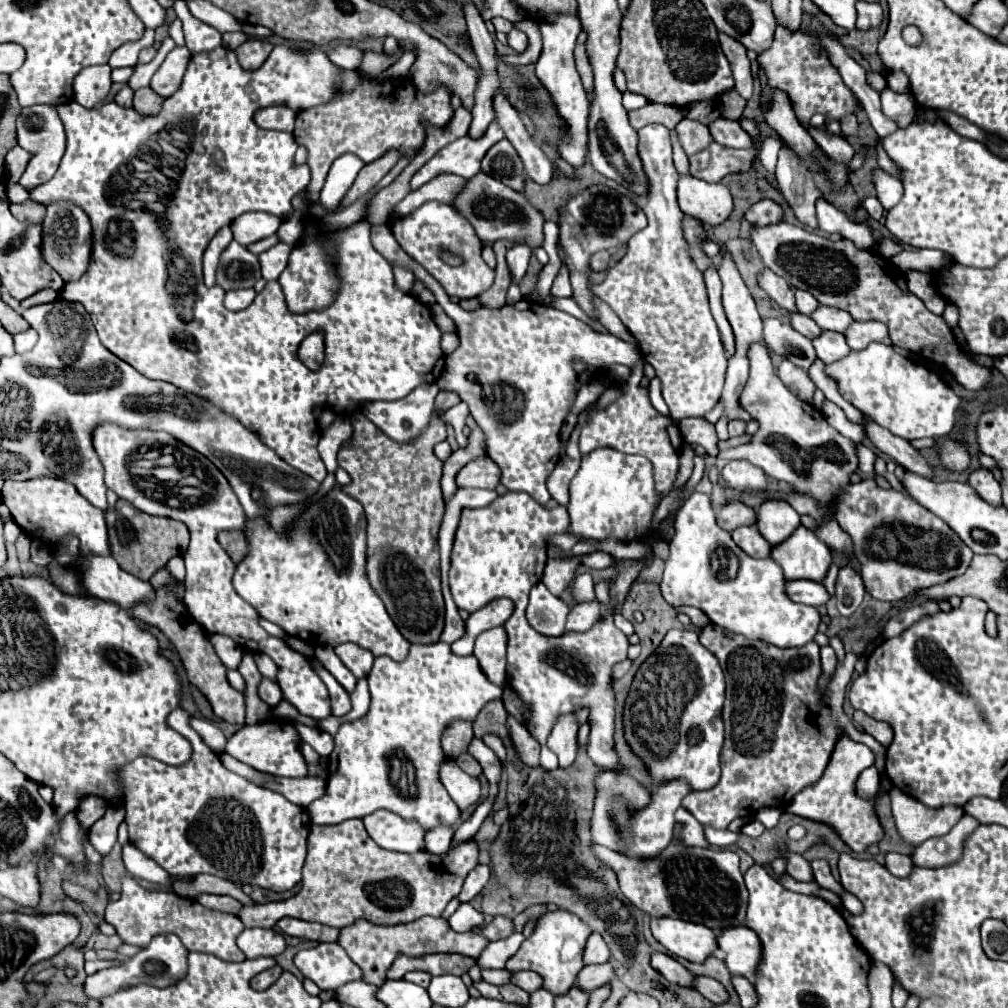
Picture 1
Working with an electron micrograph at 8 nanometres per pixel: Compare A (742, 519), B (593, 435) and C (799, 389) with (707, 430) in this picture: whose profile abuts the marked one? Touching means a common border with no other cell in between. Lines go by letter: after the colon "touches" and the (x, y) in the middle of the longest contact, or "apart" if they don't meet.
A: apart
B: touches (680, 432)
C: apart

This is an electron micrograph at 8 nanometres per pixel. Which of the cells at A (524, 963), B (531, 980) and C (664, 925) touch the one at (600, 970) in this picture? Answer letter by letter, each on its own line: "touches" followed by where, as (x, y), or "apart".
A: touches (577, 974)
B: apart
C: apart

